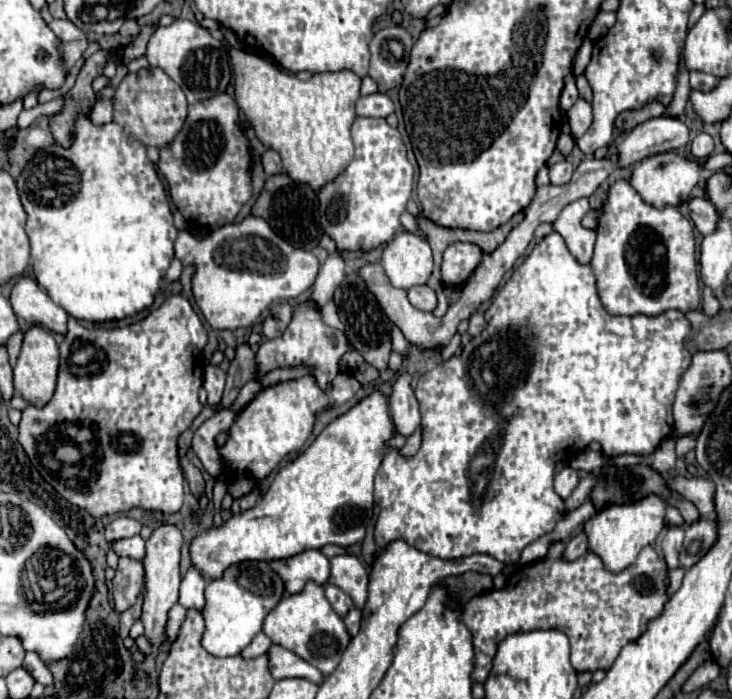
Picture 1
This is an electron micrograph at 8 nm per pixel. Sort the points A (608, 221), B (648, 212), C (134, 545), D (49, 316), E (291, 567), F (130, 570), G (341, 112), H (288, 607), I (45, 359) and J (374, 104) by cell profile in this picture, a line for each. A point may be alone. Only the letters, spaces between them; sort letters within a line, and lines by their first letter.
A B
C
D
E
F
G
H
I
J

